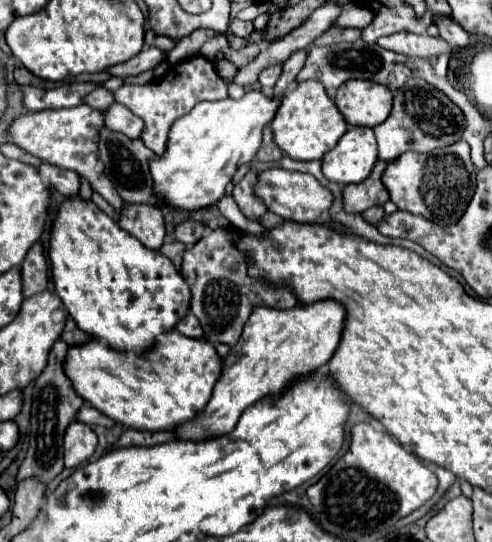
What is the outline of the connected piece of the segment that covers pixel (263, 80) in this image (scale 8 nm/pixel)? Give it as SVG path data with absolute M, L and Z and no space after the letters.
M273 64L273 66L269 66L269 68L265 68L265 70L261 70L261 74L259 74L259 84L263 86L263 92L265 94L271 94L273 92L273 84L275 84L275 80L281 76L281 64Z

